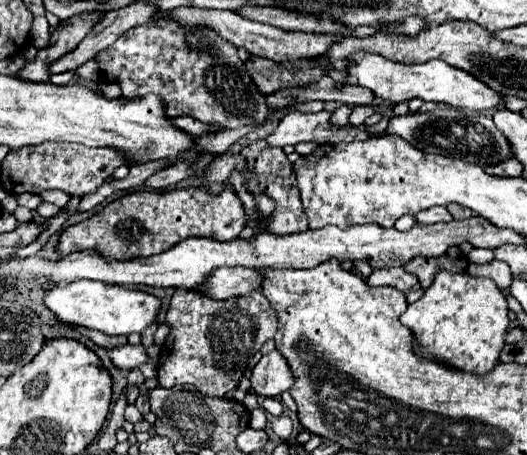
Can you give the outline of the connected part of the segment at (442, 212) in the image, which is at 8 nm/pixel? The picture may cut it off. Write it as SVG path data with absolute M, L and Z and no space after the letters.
M432 207L432 209L426 209L426 211L420 211L416 215L416 221L420 223L436 223L436 221L450 221L452 215L448 213L446 207Z

